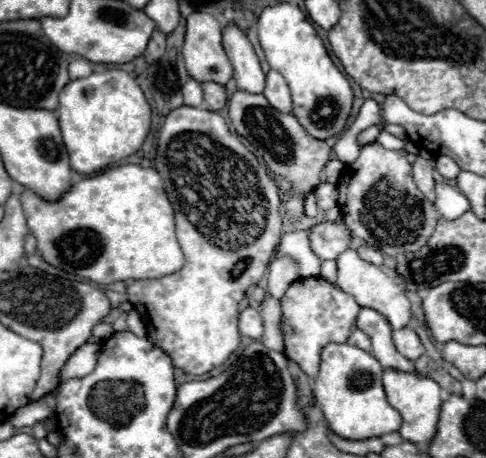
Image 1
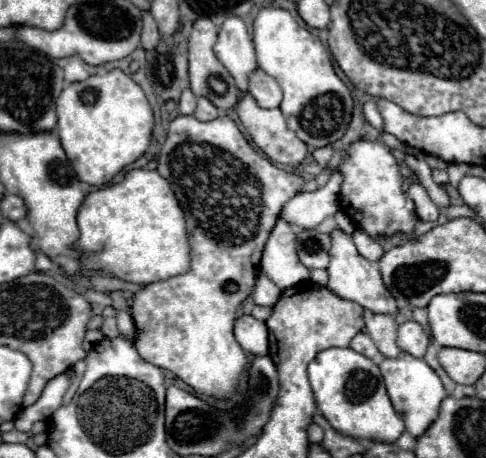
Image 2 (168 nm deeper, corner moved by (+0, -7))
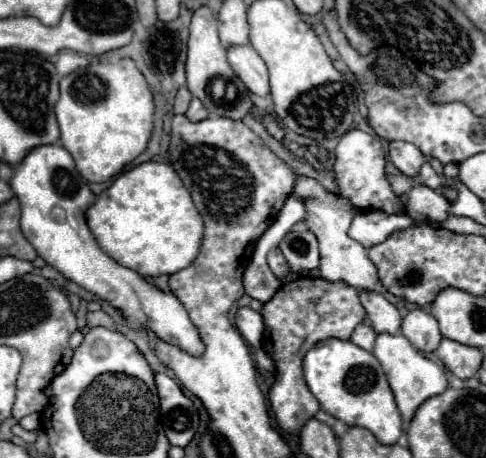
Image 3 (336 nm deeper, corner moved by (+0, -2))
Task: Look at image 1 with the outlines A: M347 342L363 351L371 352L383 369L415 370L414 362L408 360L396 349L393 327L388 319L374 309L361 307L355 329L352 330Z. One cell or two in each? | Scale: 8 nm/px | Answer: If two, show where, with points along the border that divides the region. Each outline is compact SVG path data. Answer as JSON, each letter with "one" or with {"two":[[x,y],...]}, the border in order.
{"A":{"two":[[355,328],[359,328],[369,338],[371,351]]}}

